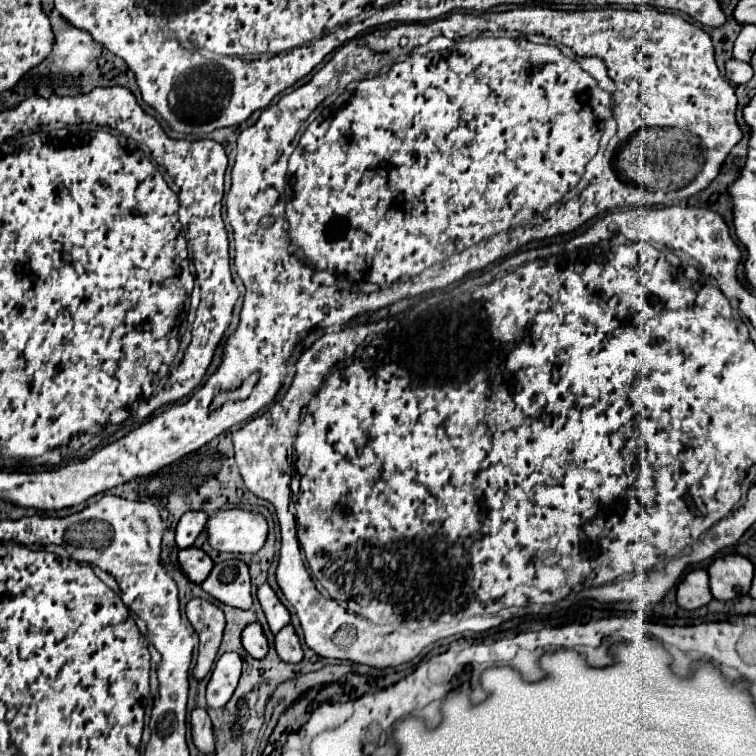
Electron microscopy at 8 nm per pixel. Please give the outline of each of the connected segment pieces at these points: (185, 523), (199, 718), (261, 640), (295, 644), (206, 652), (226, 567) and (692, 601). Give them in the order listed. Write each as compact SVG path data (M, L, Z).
M189 511L185 513L177 527L175 527L175 543L179 549L187 549L195 543L197 535L203 531L205 527L205 521L207 521L207 513L203 511Z
M195 707L191 711L191 737L199 751L205 755L213 755L215 745L215 733L211 727L211 719L203 707Z
M257 621L249 623L243 631L241 631L241 643L245 647L245 651L253 657L265 657L267 651L269 651L269 645L267 645L267 639L263 635L263 629Z
M285 625L275 635L275 651L285 663L299 663L303 659L303 651L301 651L299 639L293 631L293 625Z
M191 599L185 607L185 615L199 635L199 655L197 665L191 671L191 677L201 681L211 671L217 649L221 645L225 615L221 609L217 609L213 603L205 599Z
M229 559L217 563L209 577L201 583L201 587L217 601L237 607L249 609L251 607L251 583L249 583L249 569L239 559Z
M705 569L689 571L677 587L677 605L681 609L693 611L707 605L711 599L713 597L709 591L709 575Z

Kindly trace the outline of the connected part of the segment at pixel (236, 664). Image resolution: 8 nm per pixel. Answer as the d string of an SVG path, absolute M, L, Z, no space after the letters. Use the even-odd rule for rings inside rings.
M223 653L213 671L211 671L211 679L207 683L207 705L213 709L223 707L239 681L241 675L241 657L237 653Z

